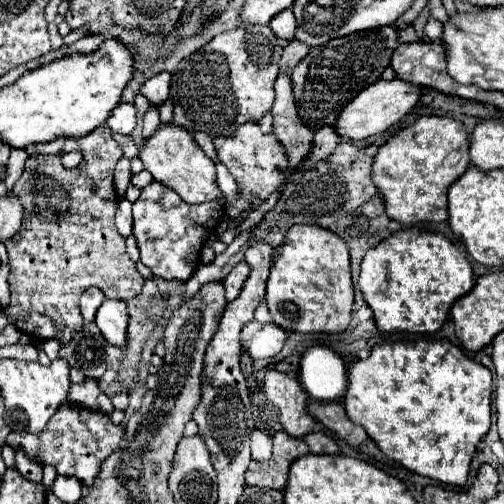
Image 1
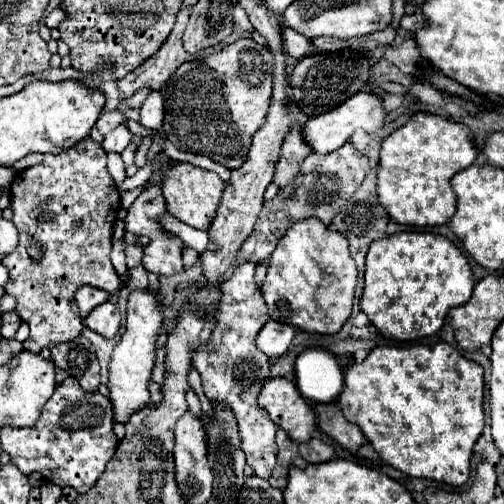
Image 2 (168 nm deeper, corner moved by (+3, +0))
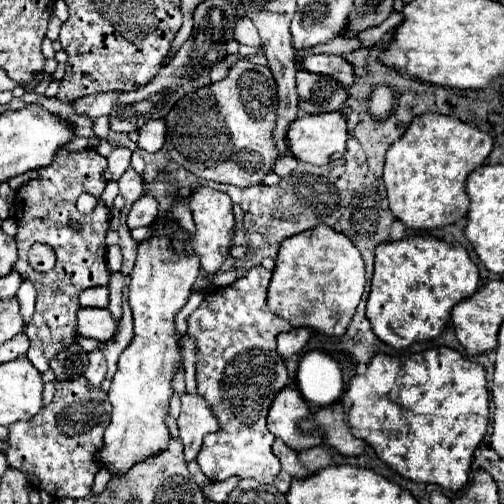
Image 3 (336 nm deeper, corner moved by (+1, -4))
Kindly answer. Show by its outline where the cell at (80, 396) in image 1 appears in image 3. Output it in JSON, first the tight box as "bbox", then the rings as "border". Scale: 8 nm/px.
{"bbox":[86,350,106,386],"border":[[[94,350],[88,354],[90,358],[90,364],[86,368],[86,378],[90,380],[90,384],[94,386],[100,386],[104,376],[106,376],[106,360],[104,360],[104,354],[102,350]]]}

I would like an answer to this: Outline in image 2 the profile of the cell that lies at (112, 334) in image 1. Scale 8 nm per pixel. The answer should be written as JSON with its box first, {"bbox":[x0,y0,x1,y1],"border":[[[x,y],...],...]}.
{"bbox":[84,302,120,338],"border":[[[104,302],[88,314],[84,324],[104,338],[114,338],[120,328],[120,312],[114,302]]]}

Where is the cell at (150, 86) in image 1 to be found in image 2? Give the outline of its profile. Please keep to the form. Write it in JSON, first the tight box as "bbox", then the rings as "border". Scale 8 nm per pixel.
{"bbox":[140,90,164,130],"border":[[[150,90],[142,108],[140,108],[140,124],[150,130],[160,130],[164,120],[164,100],[158,90]]]}

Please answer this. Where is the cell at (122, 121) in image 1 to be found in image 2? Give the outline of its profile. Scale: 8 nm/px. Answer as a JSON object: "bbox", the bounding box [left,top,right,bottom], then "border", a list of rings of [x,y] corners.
{"bbox":[102,124,132,152],"border":[[[120,124],[120,126],[116,126],[110,134],[104,136],[102,148],[104,148],[106,152],[122,152],[122,150],[130,144],[130,140],[132,140],[130,128],[128,128],[126,124]]]}

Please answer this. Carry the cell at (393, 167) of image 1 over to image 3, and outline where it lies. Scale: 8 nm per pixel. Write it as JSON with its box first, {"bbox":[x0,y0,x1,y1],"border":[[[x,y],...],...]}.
{"bbox":[384,114,494,230],"border":[[[420,114],[412,120],[400,140],[386,154],[384,182],[392,214],[412,230],[440,228],[458,222],[468,214],[470,198],[466,194],[466,176],[482,166],[492,152],[494,140],[458,120],[444,114]]]}

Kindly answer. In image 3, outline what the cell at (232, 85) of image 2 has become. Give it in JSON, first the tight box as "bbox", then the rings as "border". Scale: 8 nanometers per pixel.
{"bbox":[164,66,278,188],"border":[[[240,66],[232,68],[228,78],[210,84],[206,88],[200,88],[198,92],[194,92],[194,96],[182,98],[166,116],[168,134],[164,148],[168,150],[174,162],[184,166],[188,172],[192,172],[198,178],[246,188],[260,184],[262,178],[272,170],[274,160],[278,158],[278,148],[272,142],[276,108],[278,108],[276,82],[268,66],[248,66],[248,68],[254,70],[242,70]]]}

